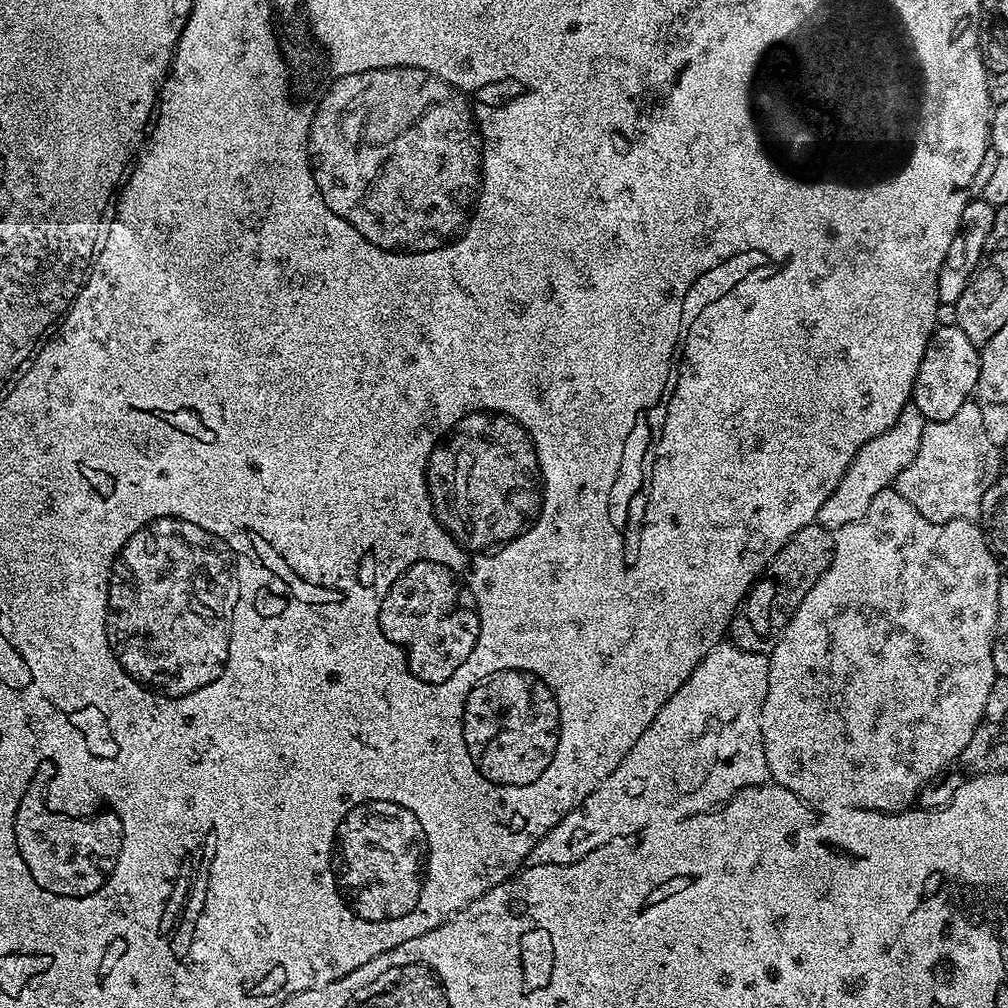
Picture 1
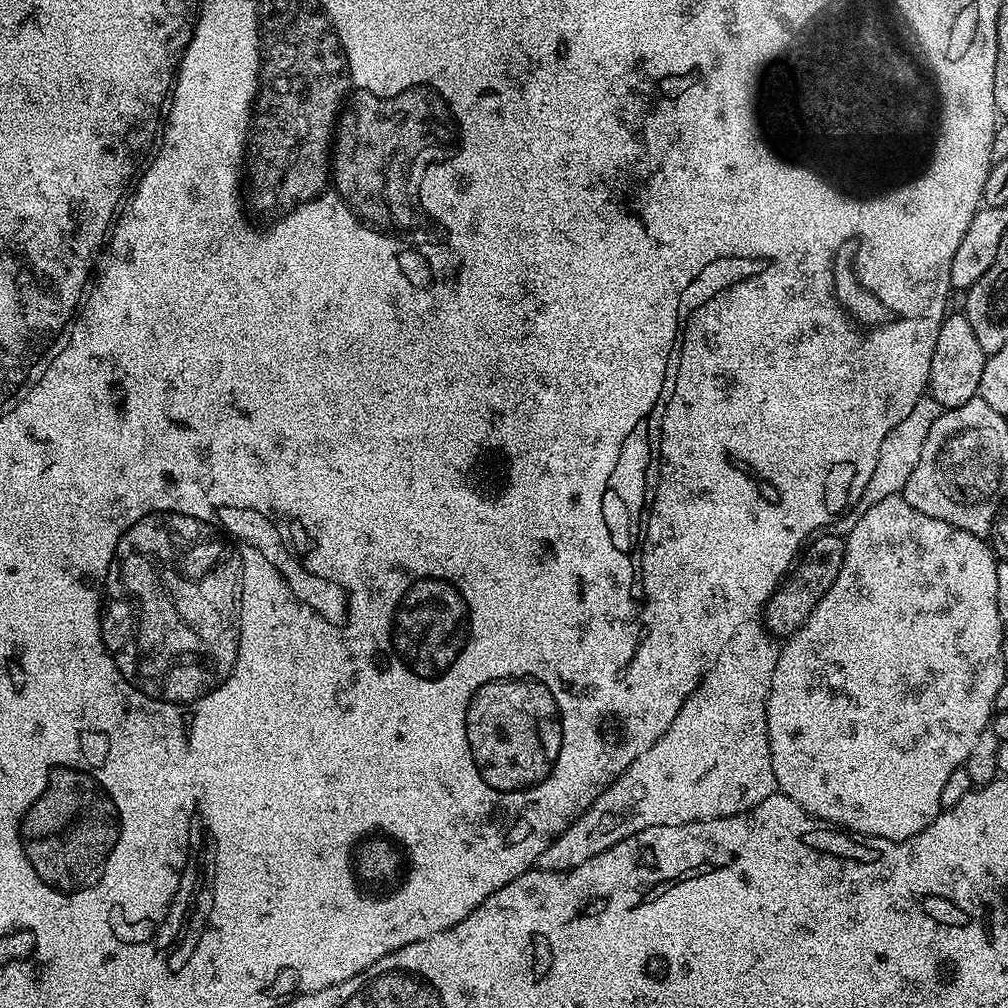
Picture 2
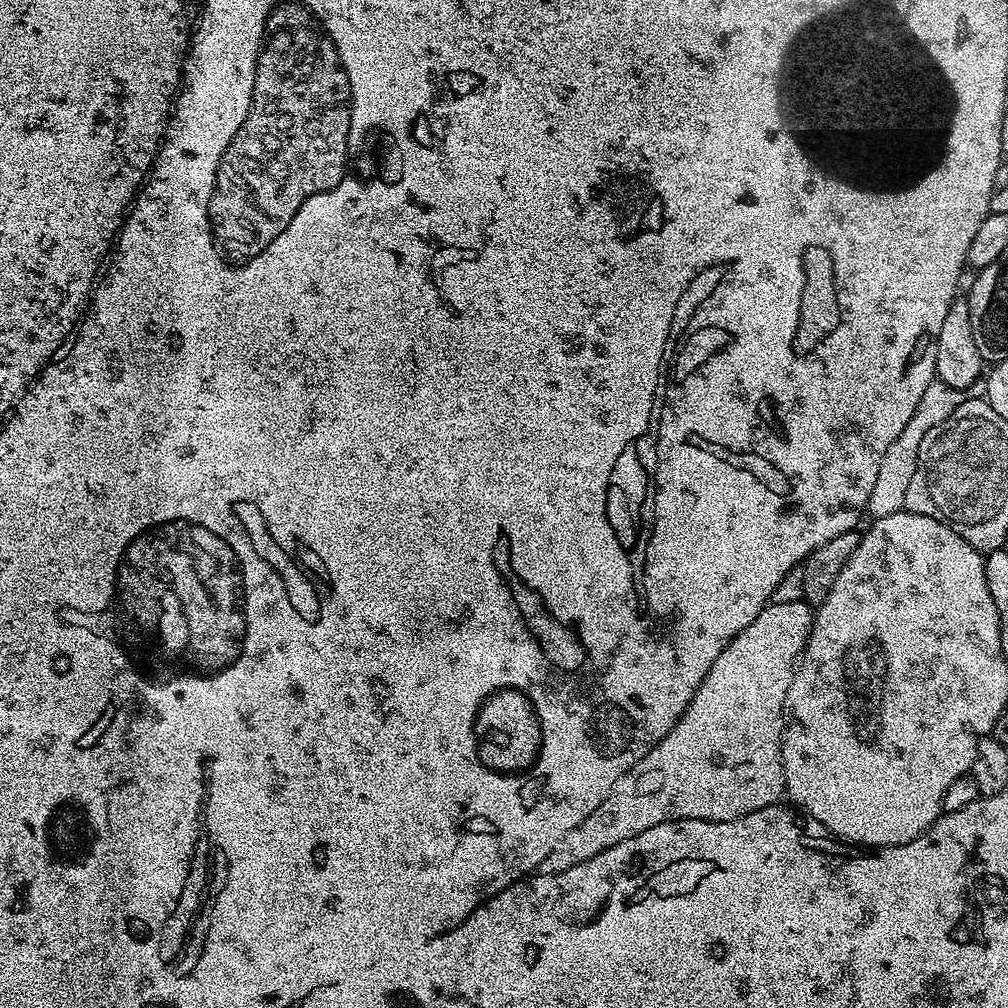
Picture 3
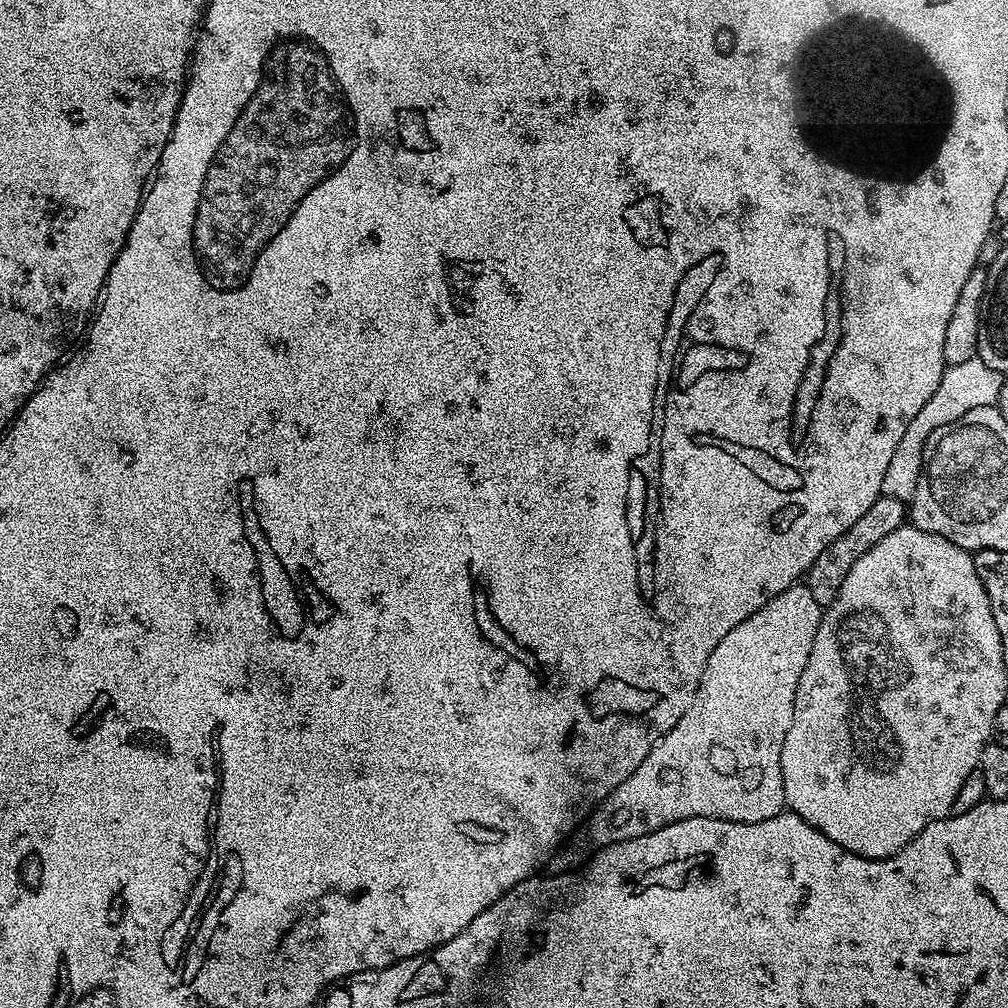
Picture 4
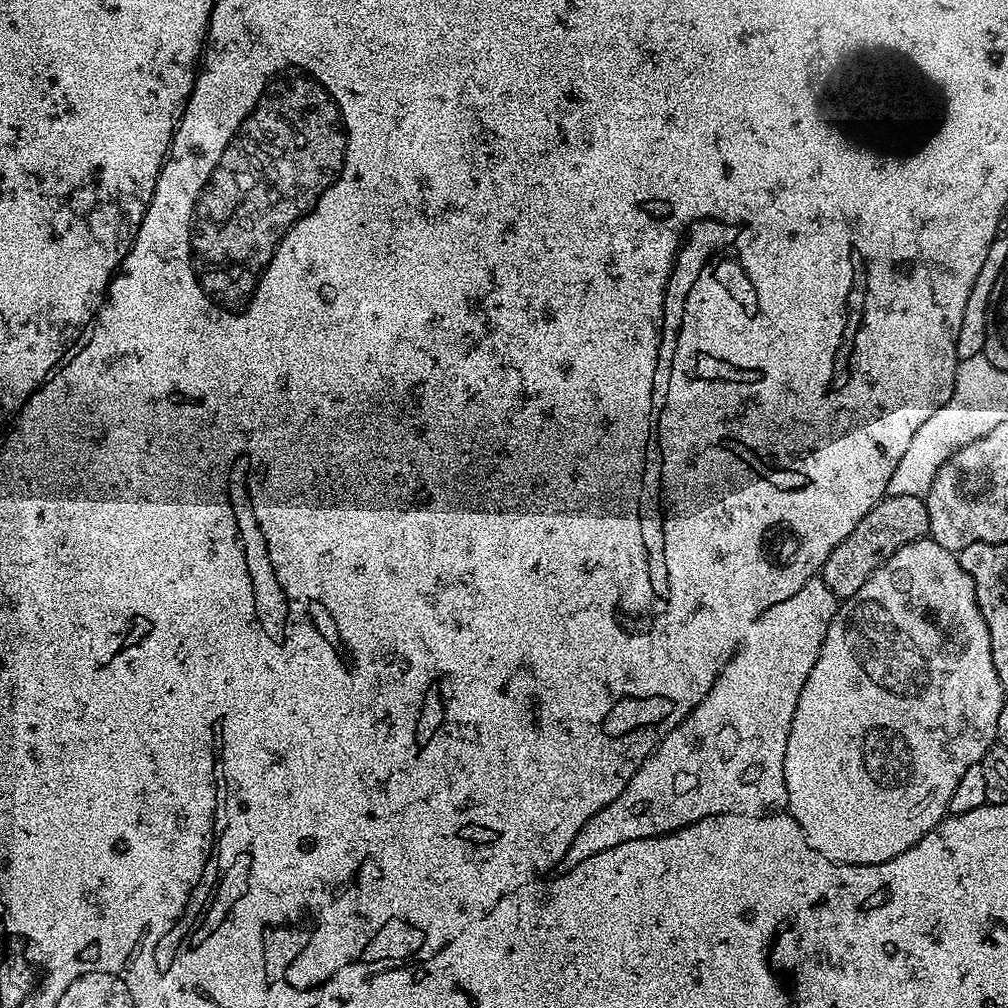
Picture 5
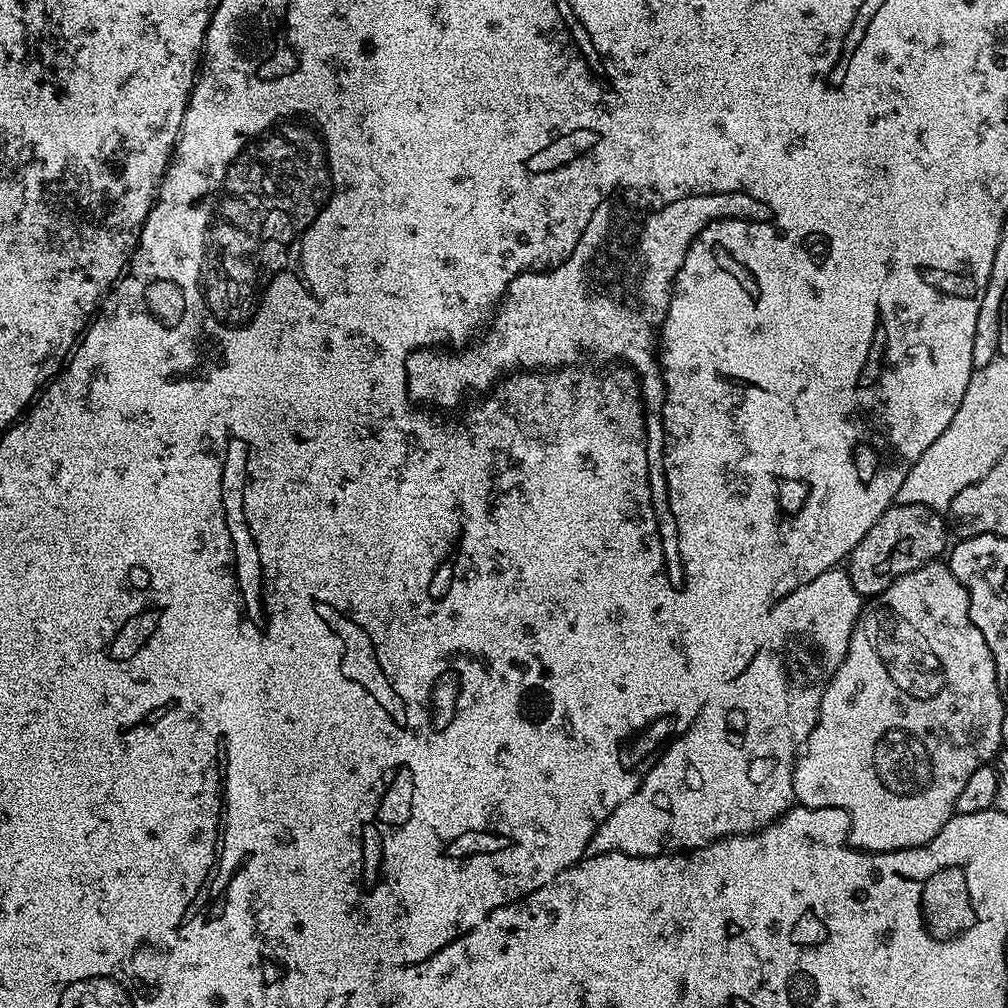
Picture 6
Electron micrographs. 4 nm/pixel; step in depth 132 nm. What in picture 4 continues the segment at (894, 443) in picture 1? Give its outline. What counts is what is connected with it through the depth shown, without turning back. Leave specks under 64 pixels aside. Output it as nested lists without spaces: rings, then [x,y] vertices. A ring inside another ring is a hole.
[[[967,360],[957,364],[949,364],[942,374],[942,382],[938,382],[938,390],[930,394],[930,402],[914,414],[914,422],[906,426],[906,434],[902,434],[902,442],[898,442],[898,450],[894,450],[894,458],[890,458],[890,466],[886,466],[886,478],[882,482],[882,493],[890,498],[911,501],[914,490],[918,486],[918,478],[922,470],[922,450],[926,446],[926,438],[938,430],[938,426],[946,426],[962,414],[970,414],[970,410],[978,410],[978,406],[993,406],[1000,397],[1005,377],[998,370],[990,370],[986,362]]]

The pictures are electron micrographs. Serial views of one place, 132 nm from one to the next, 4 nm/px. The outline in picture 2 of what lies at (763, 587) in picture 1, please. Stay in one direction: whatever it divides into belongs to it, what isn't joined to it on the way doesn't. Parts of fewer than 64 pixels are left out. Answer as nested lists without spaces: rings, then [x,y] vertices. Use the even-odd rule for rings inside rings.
[[[820,534],[809,539],[786,579],[773,592],[762,609],[762,623],[773,637],[793,636],[804,625],[806,618],[820,601],[820,596],[826,594],[830,586],[834,586],[834,578],[838,578],[838,570],[842,570],[843,557],[844,540],[841,537]]]

